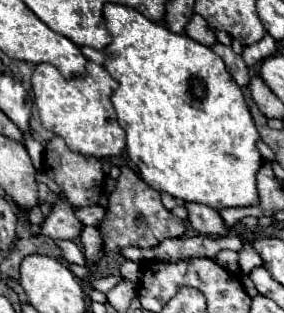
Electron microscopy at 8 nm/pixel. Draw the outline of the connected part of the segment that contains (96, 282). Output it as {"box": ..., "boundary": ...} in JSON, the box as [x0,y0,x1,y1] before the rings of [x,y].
{"box":[93,275,121,293],"boundary":[[[115,275],[105,277],[105,279],[93,279],[93,287],[99,289],[99,291],[103,291],[103,293],[107,293],[107,291],[111,291],[119,281],[121,281],[121,277],[115,277]]]}

